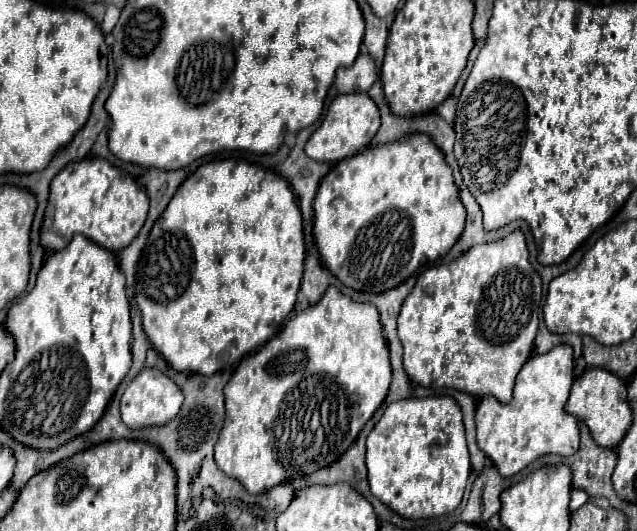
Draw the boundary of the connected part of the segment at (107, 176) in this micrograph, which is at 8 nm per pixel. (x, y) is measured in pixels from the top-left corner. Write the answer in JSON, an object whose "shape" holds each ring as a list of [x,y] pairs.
{"shape":[[[85,158],[69,162],[53,180],[49,204],[41,228],[41,246],[63,250],[63,238],[69,242],[75,234],[83,234],[109,252],[119,252],[141,230],[149,212],[149,198],[141,184],[127,172],[111,166],[103,158]]]}

